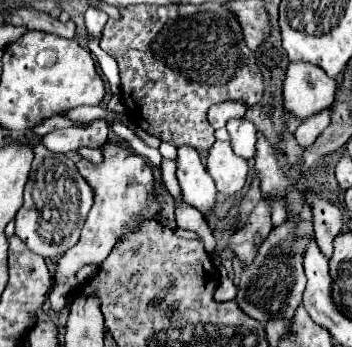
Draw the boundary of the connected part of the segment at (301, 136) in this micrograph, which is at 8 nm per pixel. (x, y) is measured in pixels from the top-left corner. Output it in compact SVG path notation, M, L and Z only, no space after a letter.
M331 107L303 120L294 132L294 137L302 148L313 144L317 136L330 124Z

